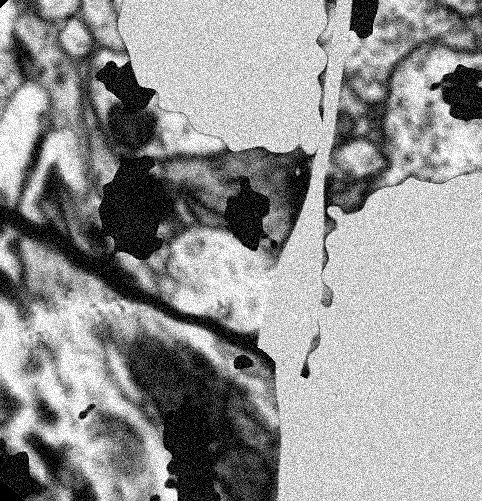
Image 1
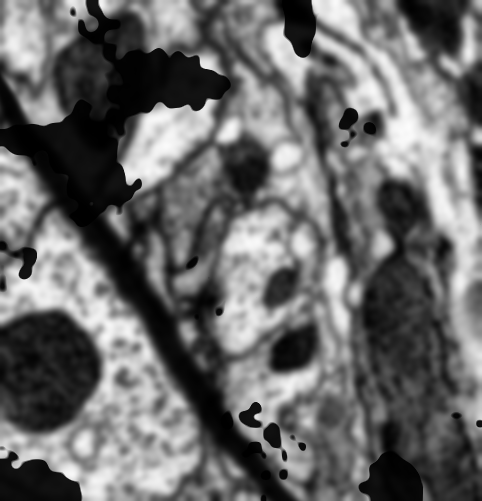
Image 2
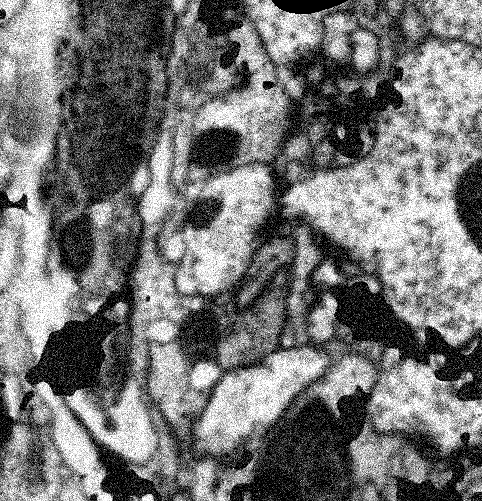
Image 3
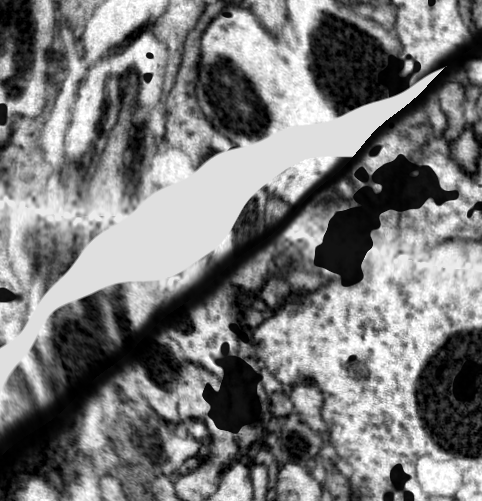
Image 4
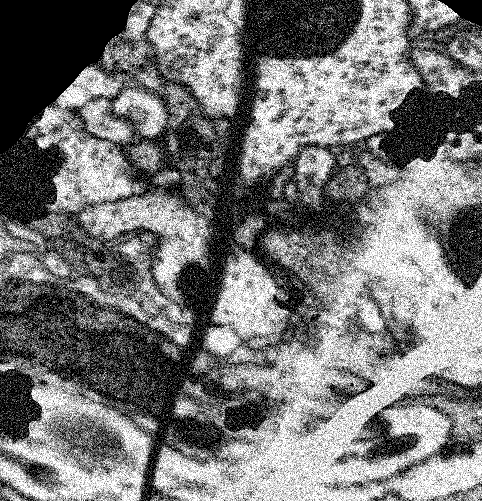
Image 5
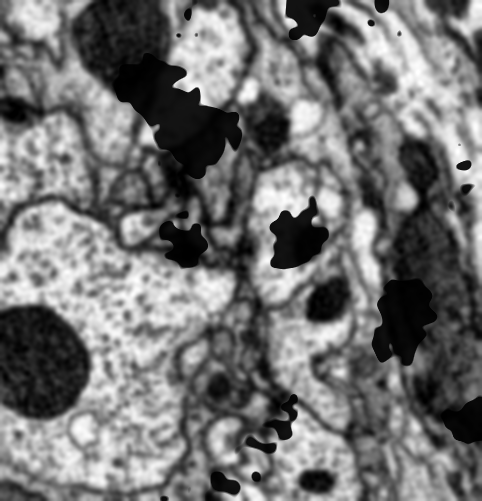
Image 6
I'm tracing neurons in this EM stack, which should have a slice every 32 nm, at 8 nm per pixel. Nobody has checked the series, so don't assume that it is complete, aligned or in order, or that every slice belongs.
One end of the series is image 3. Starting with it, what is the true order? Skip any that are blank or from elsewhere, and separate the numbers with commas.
3, 2, 6, 5, 1, 4

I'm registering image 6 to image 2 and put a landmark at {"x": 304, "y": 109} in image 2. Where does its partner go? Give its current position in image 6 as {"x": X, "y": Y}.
{"x": 317, "y": 70}

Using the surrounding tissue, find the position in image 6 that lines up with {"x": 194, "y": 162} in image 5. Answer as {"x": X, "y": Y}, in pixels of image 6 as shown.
{"x": 233, "y": 370}

